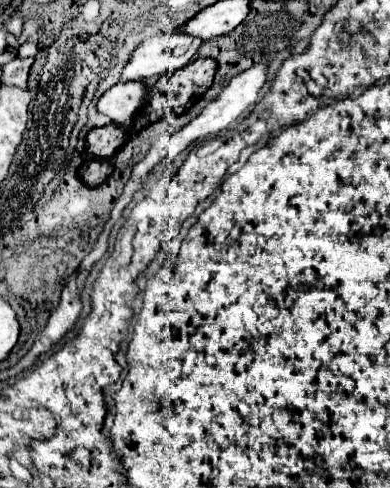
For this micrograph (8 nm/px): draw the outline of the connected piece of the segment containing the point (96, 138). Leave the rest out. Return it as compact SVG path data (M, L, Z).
M108 124L102 128L92 128L86 136L86 152L100 160L108 160L122 148L126 140L128 134L120 126Z

